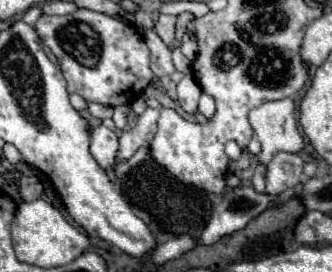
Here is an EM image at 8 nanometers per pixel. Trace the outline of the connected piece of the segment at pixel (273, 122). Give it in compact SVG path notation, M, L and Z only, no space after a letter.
M292 99L268 101L250 111L250 125L262 143L258 155L260 163L270 163L280 151L300 153L304 149L304 139L296 123L296 105Z

